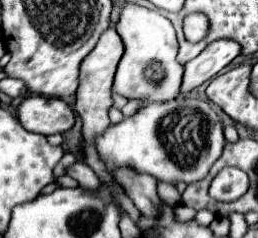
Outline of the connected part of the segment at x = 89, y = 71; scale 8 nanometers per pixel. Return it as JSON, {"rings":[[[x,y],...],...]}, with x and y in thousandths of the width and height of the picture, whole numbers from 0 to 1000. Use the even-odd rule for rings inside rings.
{"rings":[[[415,122],[415,130],[391,147],[376,197],[368,197],[368,206],[329,239],[329,256],[314,265],[314,315],[306,315],[314,349],[306,349],[306,374],[298,374],[291,466],[298,466],[298,483],[322,500],[322,576],[329,576],[329,601],[337,601],[337,676],[329,676],[329,685],[376,727],[391,761],[422,761],[422,777],[430,777],[442,803],[446,836],[461,845],[469,870],[504,903],[508,920],[531,933],[547,895],[473,794],[426,765],[430,739],[411,718],[399,718],[399,685],[376,668],[376,643],[368,643],[368,626],[360,626],[360,584],[368,584],[384,559],[399,559],[399,542],[422,525],[415,458],[422,458],[430,433],[438,433],[438,424],[430,424],[438,307],[446,307],[446,290],[453,290],[469,239],[477,239],[477,172],[469,172],[469,155],[461,155],[438,122]]]}

